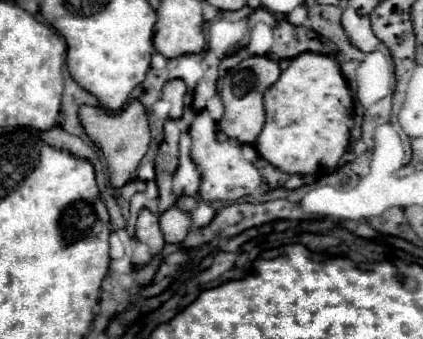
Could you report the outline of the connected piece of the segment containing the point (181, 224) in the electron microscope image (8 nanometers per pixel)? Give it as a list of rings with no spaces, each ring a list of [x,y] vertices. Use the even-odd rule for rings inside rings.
[[[175,204],[159,216],[159,224],[161,224],[161,232],[165,236],[165,242],[181,244],[189,232],[189,228],[191,228],[191,214],[183,212]]]

